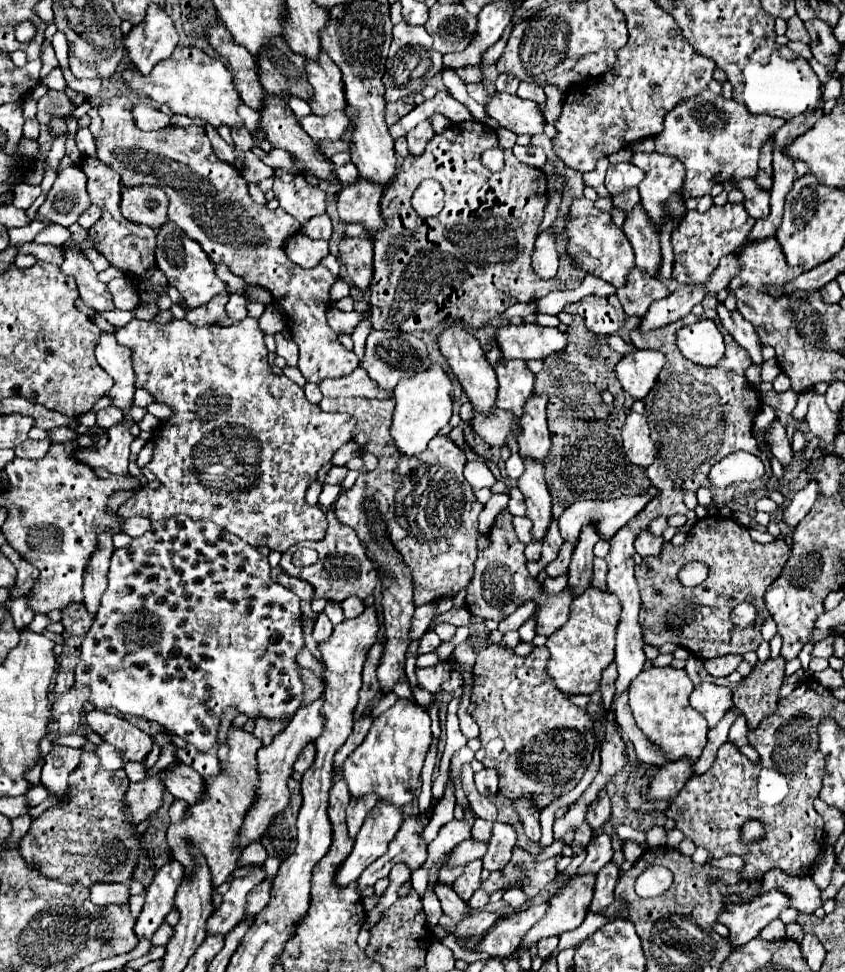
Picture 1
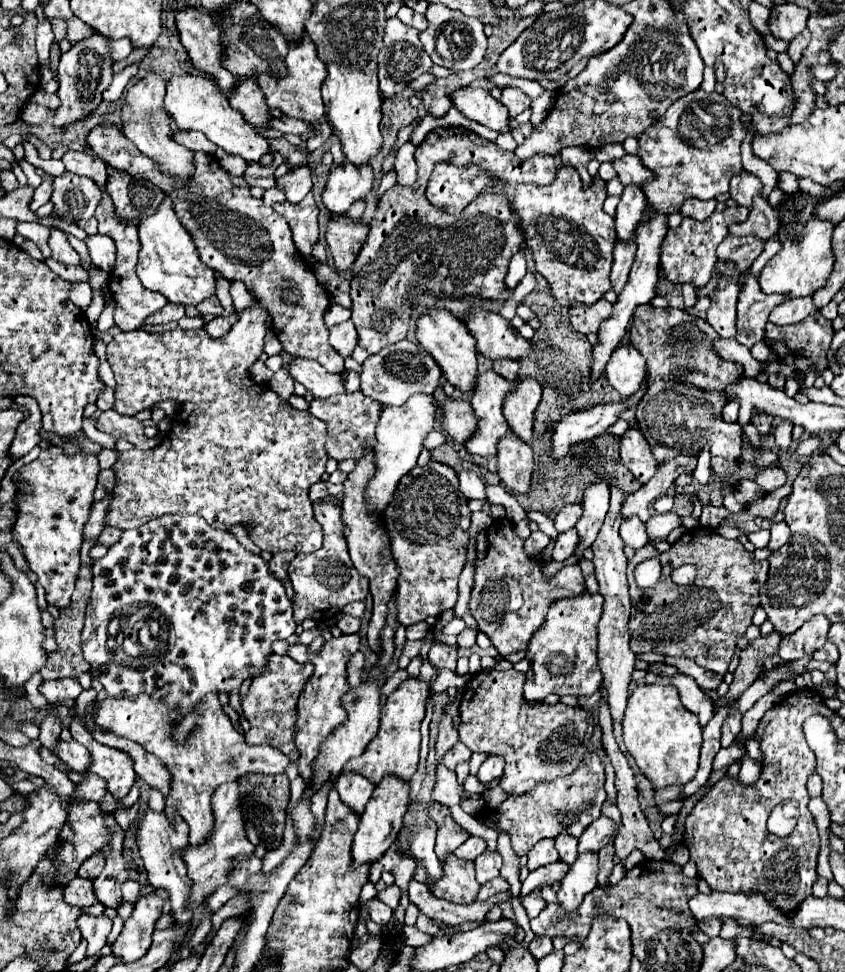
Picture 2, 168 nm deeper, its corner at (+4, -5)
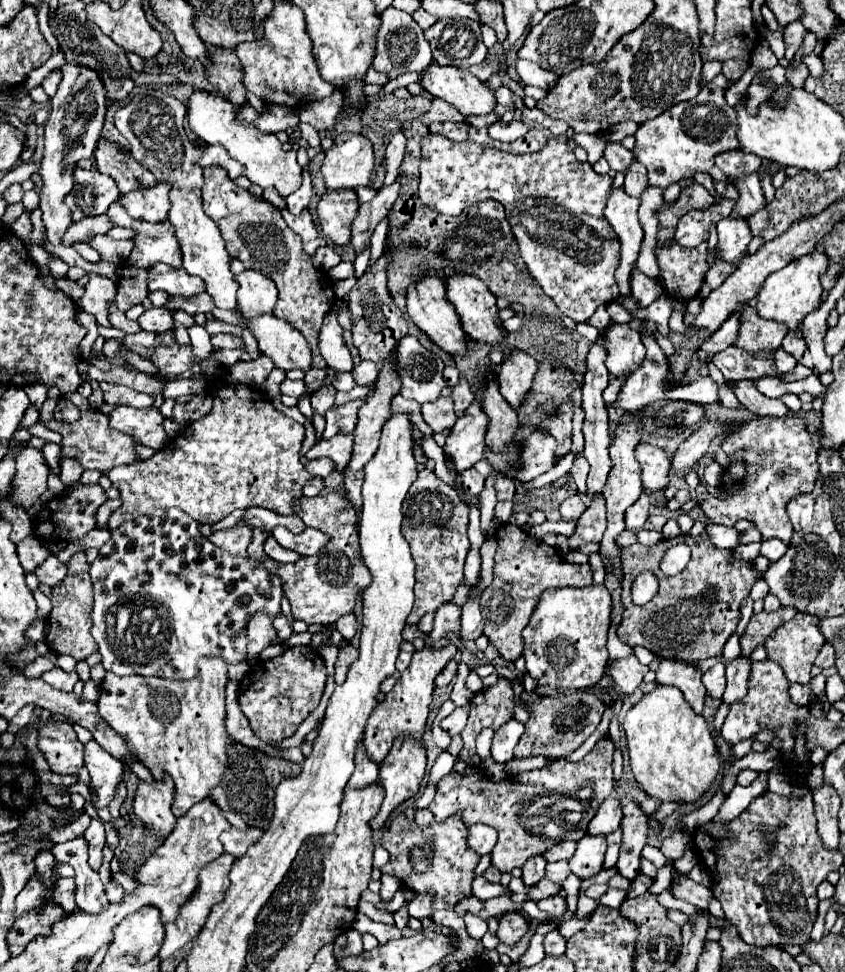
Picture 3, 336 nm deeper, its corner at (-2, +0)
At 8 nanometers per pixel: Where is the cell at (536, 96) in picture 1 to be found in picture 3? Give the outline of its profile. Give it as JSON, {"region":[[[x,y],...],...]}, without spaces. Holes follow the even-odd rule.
{"region":[[[503,85],[501,89],[495,91],[495,99],[497,99],[499,105],[503,105],[503,107],[511,107],[511,105],[513,105],[513,91],[511,91],[509,87]]]}

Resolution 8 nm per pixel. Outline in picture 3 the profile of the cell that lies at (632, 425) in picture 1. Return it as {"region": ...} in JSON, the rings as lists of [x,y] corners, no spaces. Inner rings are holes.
{"region":[[[641,441],[639,447],[635,447],[635,457],[641,465],[643,487],[649,491],[665,489],[669,481],[669,455],[661,447]]]}

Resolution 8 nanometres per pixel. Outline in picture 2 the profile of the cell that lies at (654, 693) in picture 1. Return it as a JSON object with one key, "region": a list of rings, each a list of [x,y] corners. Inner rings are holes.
{"region":[[[645,684],[631,694],[623,718],[623,742],[653,788],[683,786],[697,774],[703,742],[701,726],[699,720],[681,704],[677,688],[671,684]]]}

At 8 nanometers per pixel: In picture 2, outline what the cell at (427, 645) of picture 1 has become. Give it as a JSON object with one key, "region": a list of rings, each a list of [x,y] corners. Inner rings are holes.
{"region":[[[415,640],[415,642],[405,642],[403,644],[403,650],[401,650],[401,658],[399,658],[399,668],[407,668],[409,660],[415,658],[419,654],[419,648],[421,648],[421,640]]]}

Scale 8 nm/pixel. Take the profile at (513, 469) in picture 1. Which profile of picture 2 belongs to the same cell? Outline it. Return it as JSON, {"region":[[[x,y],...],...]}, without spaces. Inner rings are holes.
{"region":[[[493,370],[477,376],[477,386],[471,396],[471,408],[477,416],[477,430],[463,444],[469,454],[493,456],[497,452],[497,440],[509,430],[501,412],[503,398],[509,390],[513,390],[513,382],[505,382],[503,376]]]}

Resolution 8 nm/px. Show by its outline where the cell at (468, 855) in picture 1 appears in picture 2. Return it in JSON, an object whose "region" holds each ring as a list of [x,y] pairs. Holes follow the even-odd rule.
{"region":[[[471,836],[469,840],[465,840],[465,842],[455,850],[455,854],[457,854],[459,858],[463,858],[463,860],[475,860],[479,854],[485,852],[485,848],[487,848],[487,842],[485,842],[483,838]]]}

